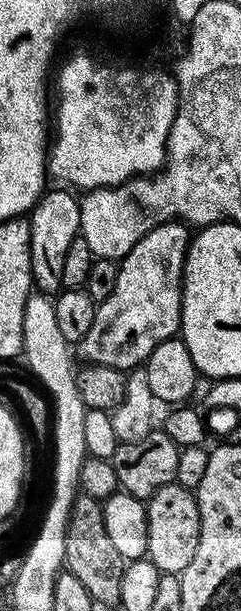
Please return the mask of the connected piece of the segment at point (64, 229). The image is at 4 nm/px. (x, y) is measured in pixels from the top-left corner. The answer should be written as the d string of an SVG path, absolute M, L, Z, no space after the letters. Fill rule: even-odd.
M54 187L40 196L31 209L30 222L30 258L32 259L31 280L35 288L47 295L57 294L62 289L64 260L72 243L81 234L79 198L67 188Z

